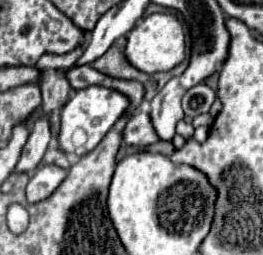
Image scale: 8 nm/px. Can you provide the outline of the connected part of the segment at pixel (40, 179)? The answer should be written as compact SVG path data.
M43 165L43 167L39 167L31 175L31 181L27 185L27 201L29 203L37 203L37 201L47 199L61 185L65 175L67 175L67 171L57 167L57 165Z

